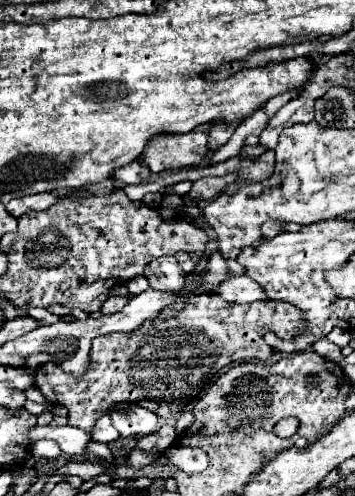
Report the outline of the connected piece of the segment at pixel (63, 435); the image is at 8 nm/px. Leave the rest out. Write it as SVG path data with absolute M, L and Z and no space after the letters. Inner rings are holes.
M51 424L51 426L35 426L29 432L29 438L33 438L33 442L37 442L41 438L51 438L69 456L87 454L87 446L93 440L91 432L87 432L87 430L81 430L81 428L75 428L75 426L55 426L55 424Z

